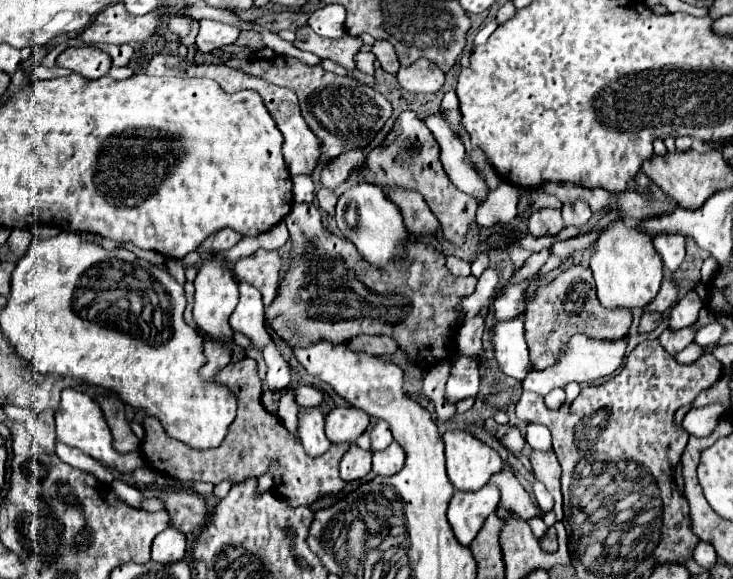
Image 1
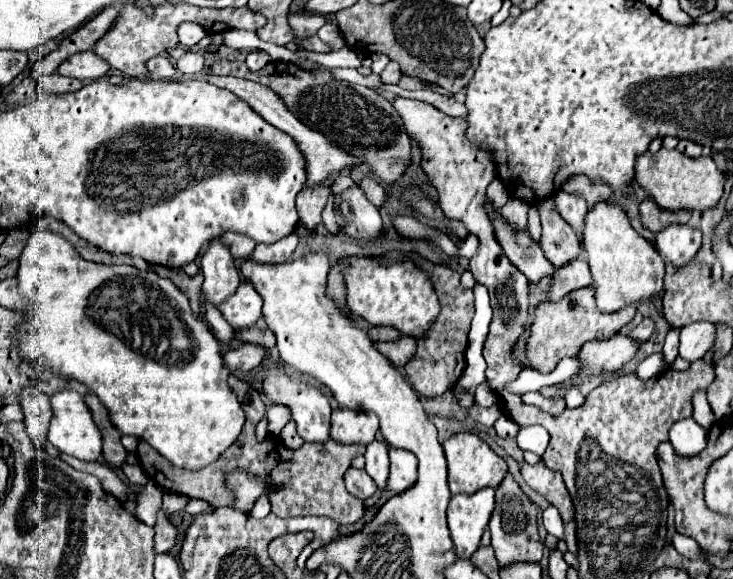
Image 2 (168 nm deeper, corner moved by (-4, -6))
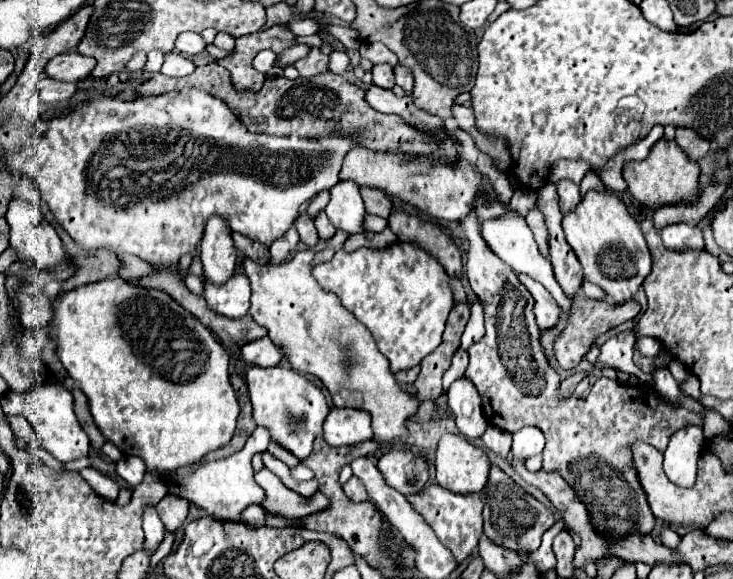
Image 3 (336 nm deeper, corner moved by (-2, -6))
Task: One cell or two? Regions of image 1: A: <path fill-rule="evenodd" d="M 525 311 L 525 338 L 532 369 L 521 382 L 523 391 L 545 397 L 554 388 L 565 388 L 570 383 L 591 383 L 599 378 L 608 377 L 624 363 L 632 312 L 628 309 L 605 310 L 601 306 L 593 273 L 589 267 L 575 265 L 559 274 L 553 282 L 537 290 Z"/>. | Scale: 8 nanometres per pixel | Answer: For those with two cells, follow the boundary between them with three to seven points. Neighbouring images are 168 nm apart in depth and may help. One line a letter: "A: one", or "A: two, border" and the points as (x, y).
A: two, border (626, 339), (610, 341), (576, 333), (553, 365), (532, 369)

